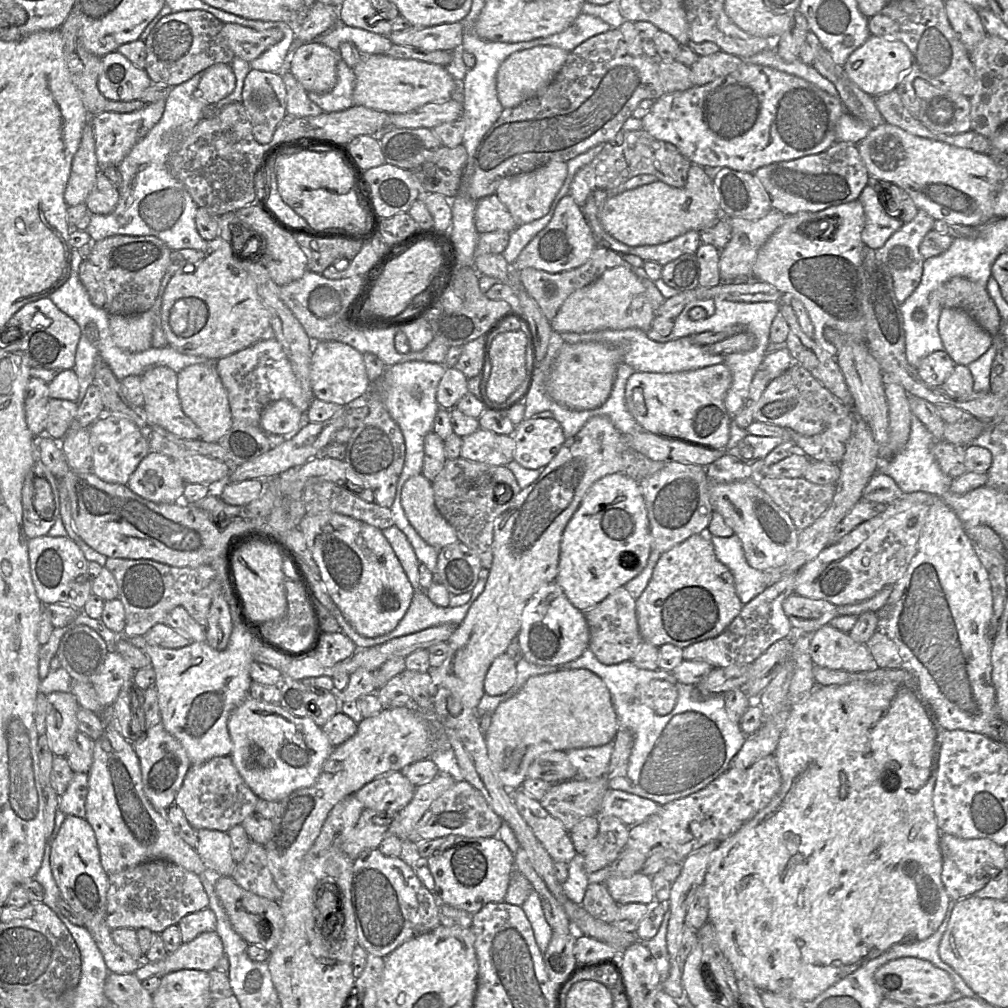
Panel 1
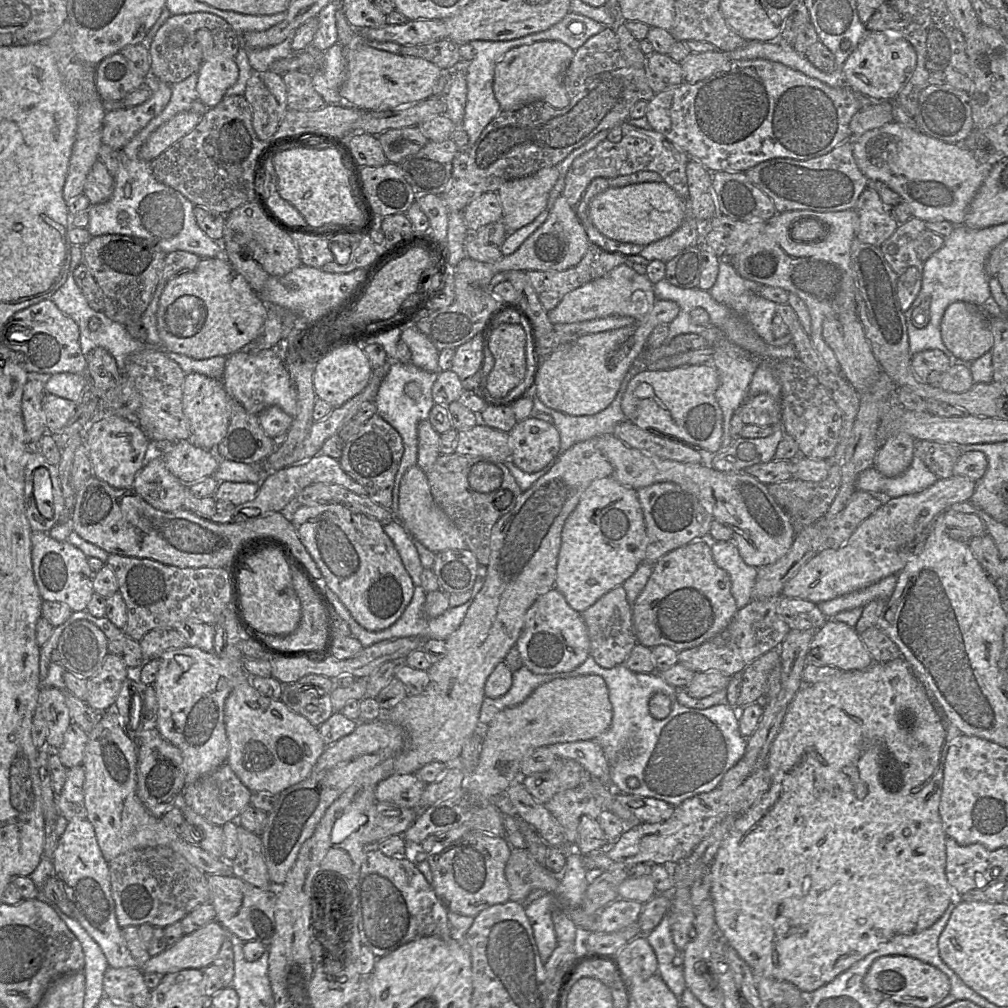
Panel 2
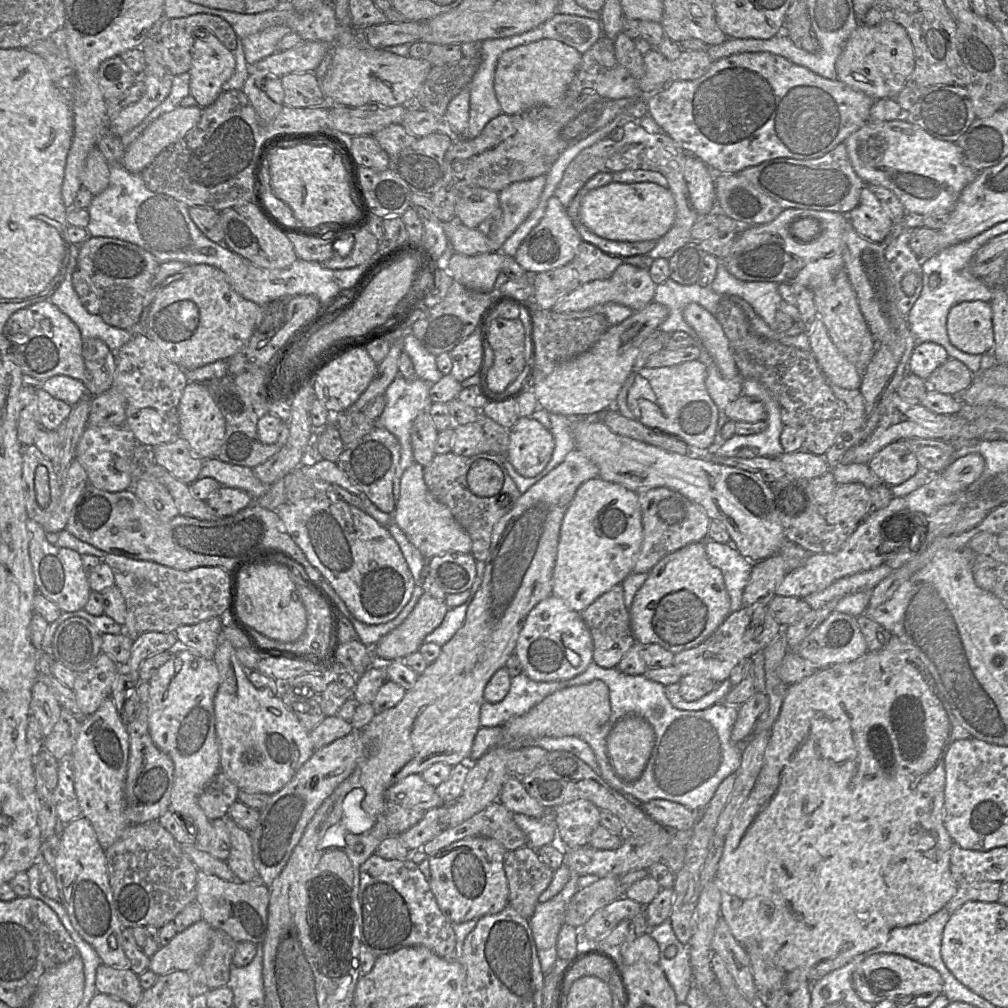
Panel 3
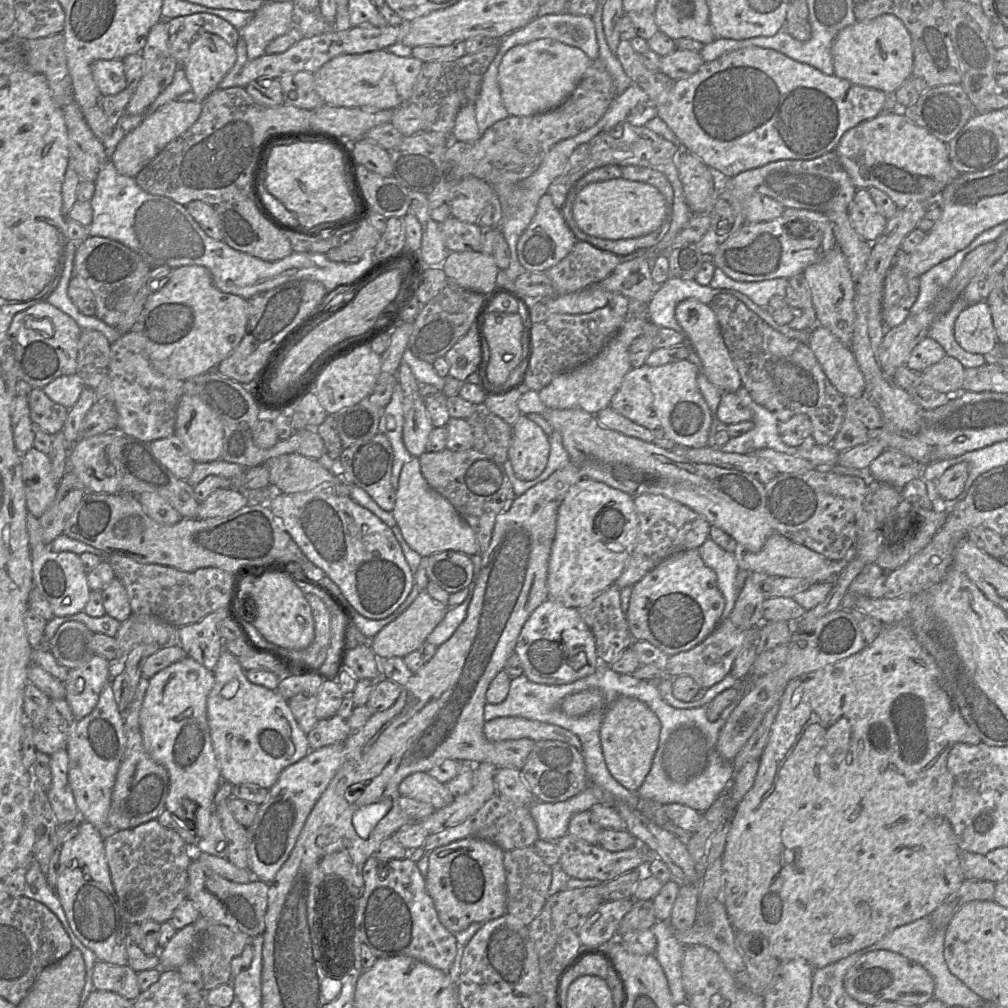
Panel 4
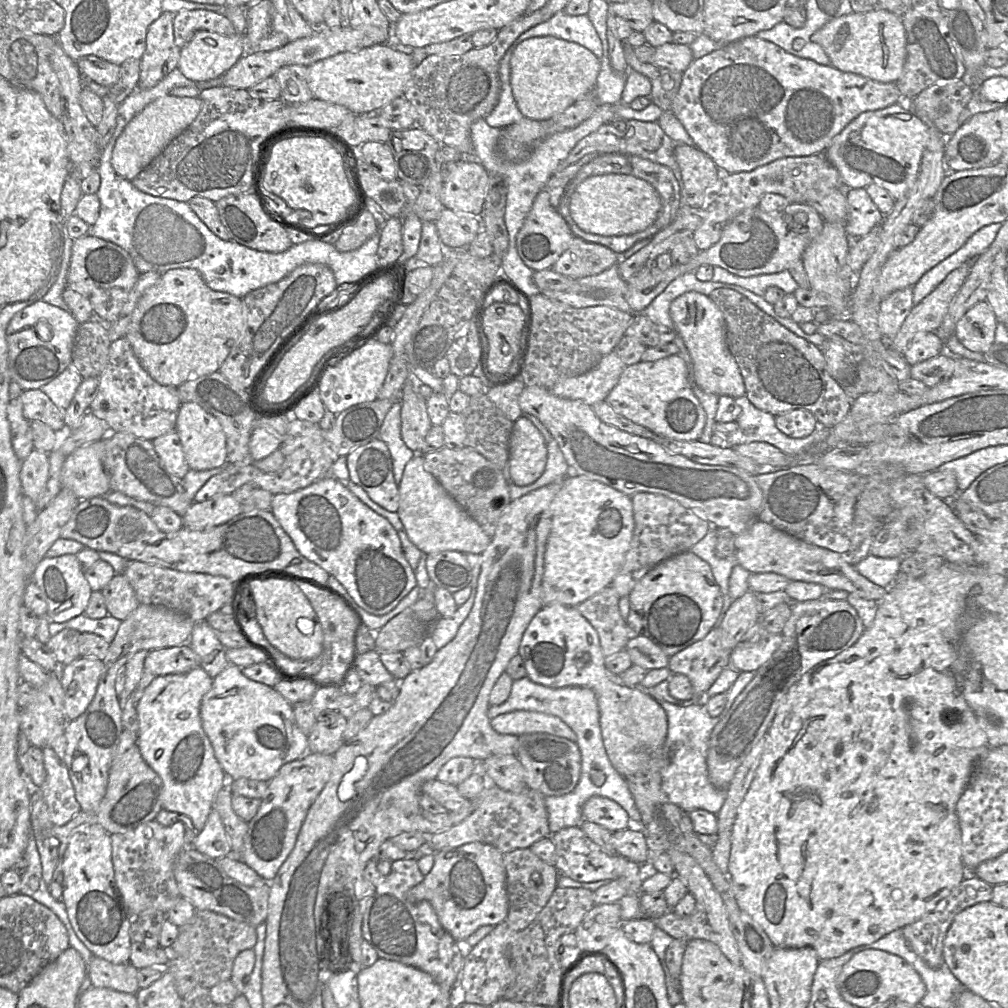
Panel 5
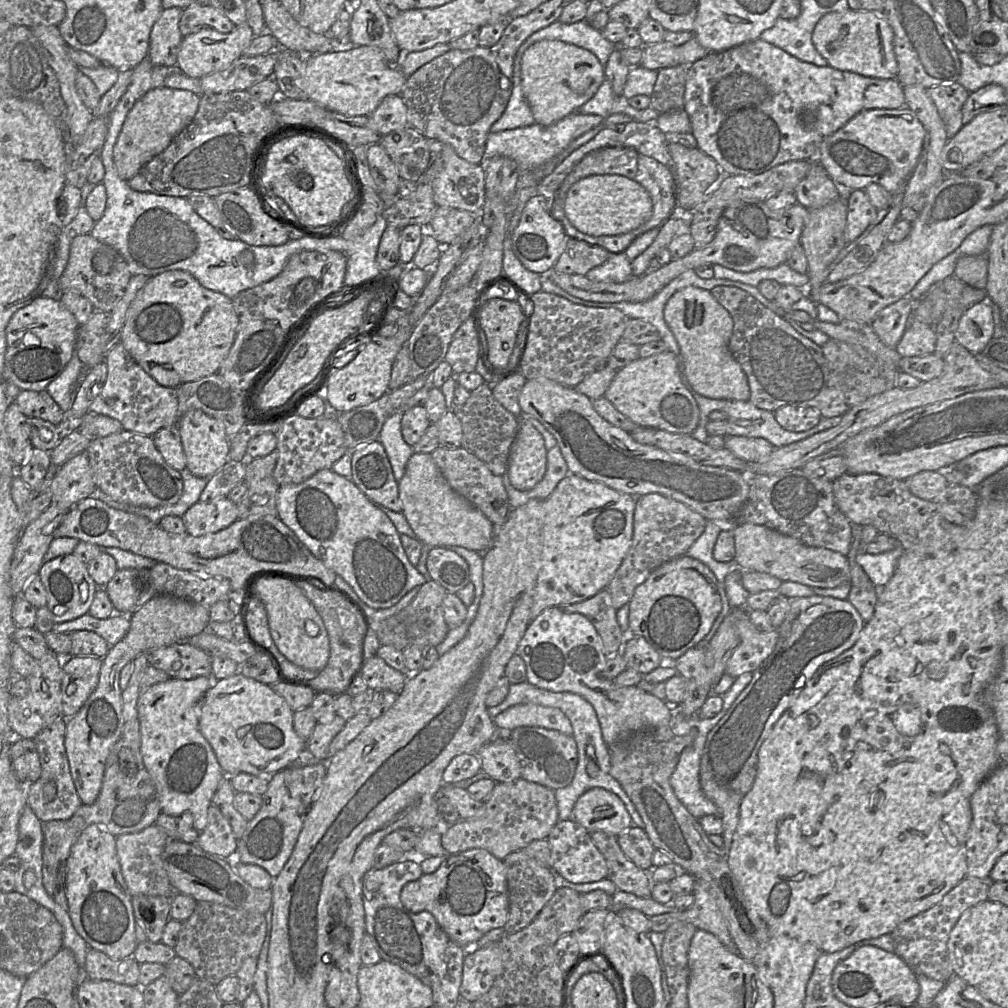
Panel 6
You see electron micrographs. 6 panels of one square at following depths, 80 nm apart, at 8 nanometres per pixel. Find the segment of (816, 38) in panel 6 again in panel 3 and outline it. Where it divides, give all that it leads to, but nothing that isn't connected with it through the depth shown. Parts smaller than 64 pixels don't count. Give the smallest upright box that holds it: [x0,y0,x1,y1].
[836,21,915,100]

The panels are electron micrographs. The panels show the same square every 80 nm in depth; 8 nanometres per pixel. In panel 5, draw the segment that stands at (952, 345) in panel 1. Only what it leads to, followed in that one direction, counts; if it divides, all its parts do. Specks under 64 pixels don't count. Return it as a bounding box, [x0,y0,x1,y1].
[955,300,997,353]

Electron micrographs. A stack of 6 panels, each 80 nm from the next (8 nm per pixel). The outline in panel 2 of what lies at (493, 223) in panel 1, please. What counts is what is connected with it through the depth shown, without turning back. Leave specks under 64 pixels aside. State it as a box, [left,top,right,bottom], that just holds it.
[462,192,503,232]

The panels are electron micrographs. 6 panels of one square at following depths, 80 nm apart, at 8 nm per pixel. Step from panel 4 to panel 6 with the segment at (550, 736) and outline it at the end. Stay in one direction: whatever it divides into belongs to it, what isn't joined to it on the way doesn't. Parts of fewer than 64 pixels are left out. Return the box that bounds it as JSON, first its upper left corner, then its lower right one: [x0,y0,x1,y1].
[493,703,573,736]

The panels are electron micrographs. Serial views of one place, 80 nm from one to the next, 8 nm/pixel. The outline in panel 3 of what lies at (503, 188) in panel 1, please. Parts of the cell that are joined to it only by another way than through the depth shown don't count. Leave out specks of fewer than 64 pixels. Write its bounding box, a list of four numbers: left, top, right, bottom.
[489,175,546,252]

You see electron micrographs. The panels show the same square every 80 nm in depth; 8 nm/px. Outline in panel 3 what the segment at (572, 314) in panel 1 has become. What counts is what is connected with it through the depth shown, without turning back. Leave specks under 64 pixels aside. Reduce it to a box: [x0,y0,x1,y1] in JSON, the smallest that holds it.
[551,263,656,313]

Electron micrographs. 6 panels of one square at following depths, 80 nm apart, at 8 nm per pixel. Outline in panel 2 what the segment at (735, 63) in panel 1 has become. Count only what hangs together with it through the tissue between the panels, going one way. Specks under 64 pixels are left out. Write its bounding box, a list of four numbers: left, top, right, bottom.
[681,50,729,84]

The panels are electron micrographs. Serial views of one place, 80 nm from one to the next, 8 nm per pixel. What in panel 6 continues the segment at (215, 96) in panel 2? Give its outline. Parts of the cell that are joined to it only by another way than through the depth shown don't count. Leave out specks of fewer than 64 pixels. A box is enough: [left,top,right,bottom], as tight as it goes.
[176,21,253,79]

